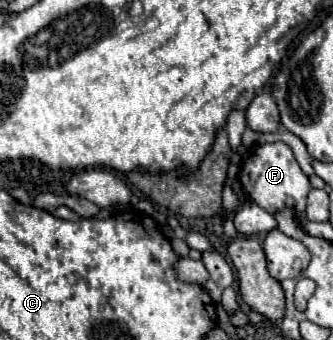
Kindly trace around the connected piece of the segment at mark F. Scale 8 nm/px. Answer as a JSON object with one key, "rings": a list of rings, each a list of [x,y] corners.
{"rings":[[[274,142],[274,144],[262,144],[262,146],[250,150],[242,162],[238,180],[242,184],[246,198],[256,202],[266,212],[276,214],[280,210],[290,208],[296,220],[306,218],[306,196],[312,190],[312,184],[310,184],[308,176],[300,170],[288,144]]]}

